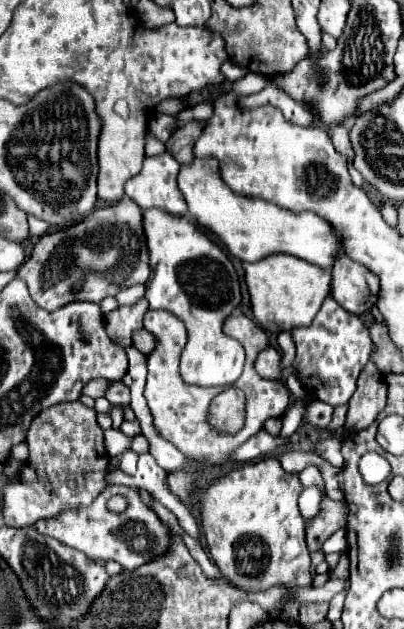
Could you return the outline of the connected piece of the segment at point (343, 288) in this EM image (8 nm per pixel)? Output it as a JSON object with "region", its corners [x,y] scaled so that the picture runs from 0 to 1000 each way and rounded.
{"region":[[[839,409],[824,421],[824,450],[819,450],[819,472],[864,498],[874,501],[913,501],[918,488],[933,485],[938,479],[938,440],[928,434],[918,434],[908,424],[899,424],[894,418],[879,418],[864,409]]]}

